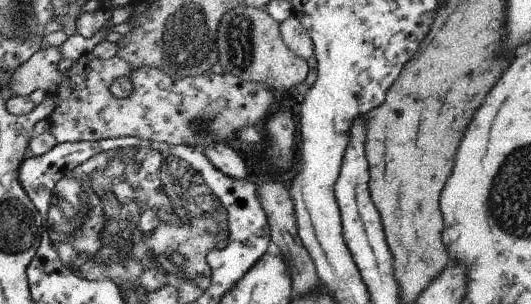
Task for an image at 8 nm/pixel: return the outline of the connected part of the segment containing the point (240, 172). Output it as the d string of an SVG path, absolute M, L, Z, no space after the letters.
M214 142L202 153L210 164L220 170L224 176L232 180L242 180L246 177L246 164L244 164L243 156L233 146Z

